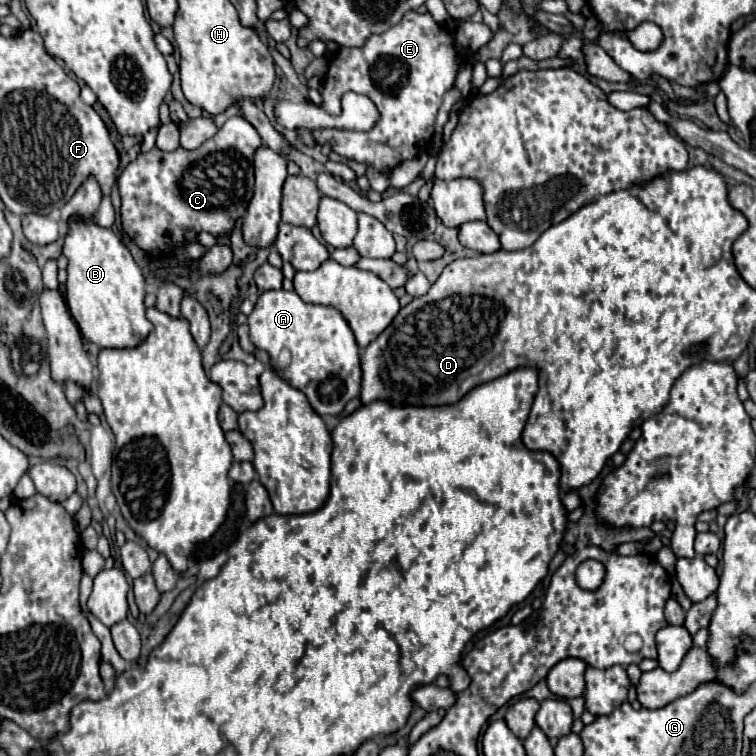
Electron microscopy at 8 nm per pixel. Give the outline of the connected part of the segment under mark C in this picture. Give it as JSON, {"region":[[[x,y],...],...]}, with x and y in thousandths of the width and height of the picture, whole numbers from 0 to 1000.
{"region":[[[306,155],[290,171],[290,176],[261,197],[250,200],[234,194],[231,200],[213,200],[202,194],[194,202],[184,202],[157,231],[157,258],[160,258],[160,295],[163,306],[173,319],[192,335],[210,340],[213,335],[229,335],[229,329],[247,324],[247,306],[258,308],[258,319],[266,306],[274,306],[284,313],[303,313],[311,292],[319,290],[327,279],[327,271],[335,261],[335,202],[345,192],[343,176],[321,155]]]}

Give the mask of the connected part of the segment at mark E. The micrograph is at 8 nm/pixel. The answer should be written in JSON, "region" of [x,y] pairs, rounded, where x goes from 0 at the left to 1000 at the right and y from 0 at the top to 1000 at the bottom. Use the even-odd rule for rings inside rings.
{"region":[[[541,15],[533,20],[533,25],[522,36],[517,36],[501,46],[488,46],[478,62],[451,62],[446,67],[446,73],[435,81],[435,91],[427,102],[427,120],[425,120],[427,136],[422,142],[427,147],[433,147],[435,152],[448,152],[451,149],[451,126],[456,126],[459,120],[485,126],[501,147],[501,160],[493,165],[493,171],[488,171],[488,173],[414,171],[411,179],[419,192],[435,189],[438,200],[448,202],[454,210],[467,210],[485,221],[496,221],[504,229],[517,229],[533,213],[562,202],[565,194],[570,192],[575,155],[583,142],[586,123],[599,115],[604,91],[607,91],[607,67],[599,60],[597,44],[591,44],[589,36],[575,30],[567,17],[557,20],[552,15]]]}

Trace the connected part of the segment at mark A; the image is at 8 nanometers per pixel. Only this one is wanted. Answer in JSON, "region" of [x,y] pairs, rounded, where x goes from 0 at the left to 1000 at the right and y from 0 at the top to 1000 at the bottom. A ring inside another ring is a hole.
{"region":[[[351,385],[329,417],[329,448],[340,462],[356,467],[358,480],[372,462],[382,462],[388,478],[374,501],[398,517],[419,549],[448,552],[456,536],[478,517],[475,459],[454,417],[430,403],[409,403],[390,385]]]}

